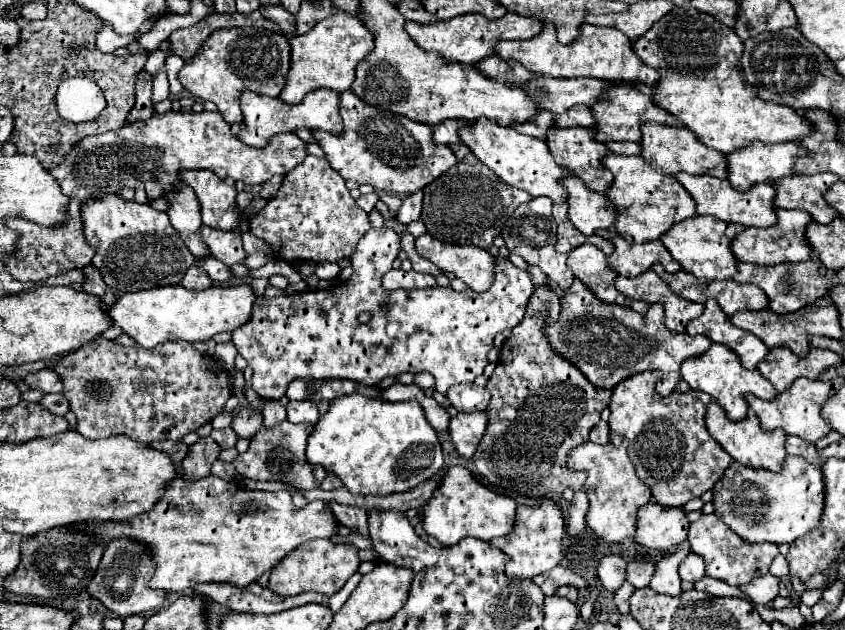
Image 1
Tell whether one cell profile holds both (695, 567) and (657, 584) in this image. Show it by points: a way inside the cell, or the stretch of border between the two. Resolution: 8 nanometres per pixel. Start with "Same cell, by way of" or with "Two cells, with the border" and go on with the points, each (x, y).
Two cells, with the border (682, 581), (678, 573), (678, 567), (679, 564), (682, 562), (682, 558), (687, 557), (687, 554), (690, 552)

